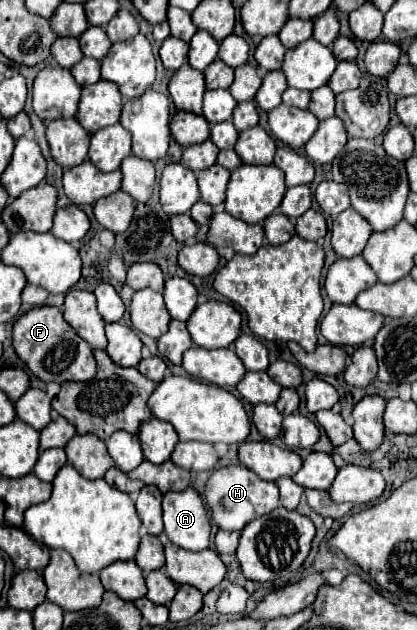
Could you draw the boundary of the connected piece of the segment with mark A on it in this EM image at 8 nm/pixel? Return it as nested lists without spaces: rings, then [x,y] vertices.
[[[193,486],[163,496],[163,522],[165,534],[175,546],[193,552],[209,548],[211,520],[201,494]]]

